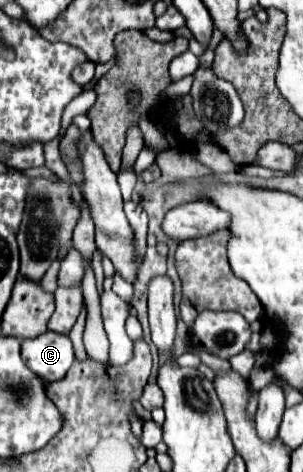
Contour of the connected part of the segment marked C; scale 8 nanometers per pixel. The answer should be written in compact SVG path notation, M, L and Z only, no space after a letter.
M45 331L43 335L21 343L21 357L43 381L59 381L73 365L75 353L67 335Z

